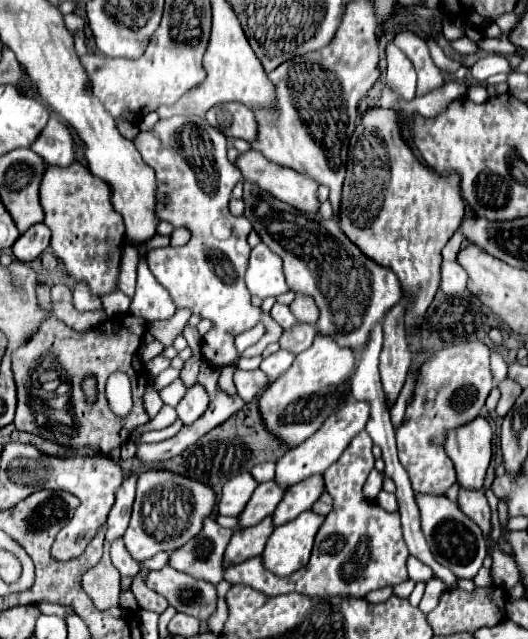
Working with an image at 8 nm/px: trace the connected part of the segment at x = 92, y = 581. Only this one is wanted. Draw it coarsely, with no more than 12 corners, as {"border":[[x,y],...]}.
{"border":[[107,555],[87,570],[83,590],[99,611],[119,607],[119,571]]}

